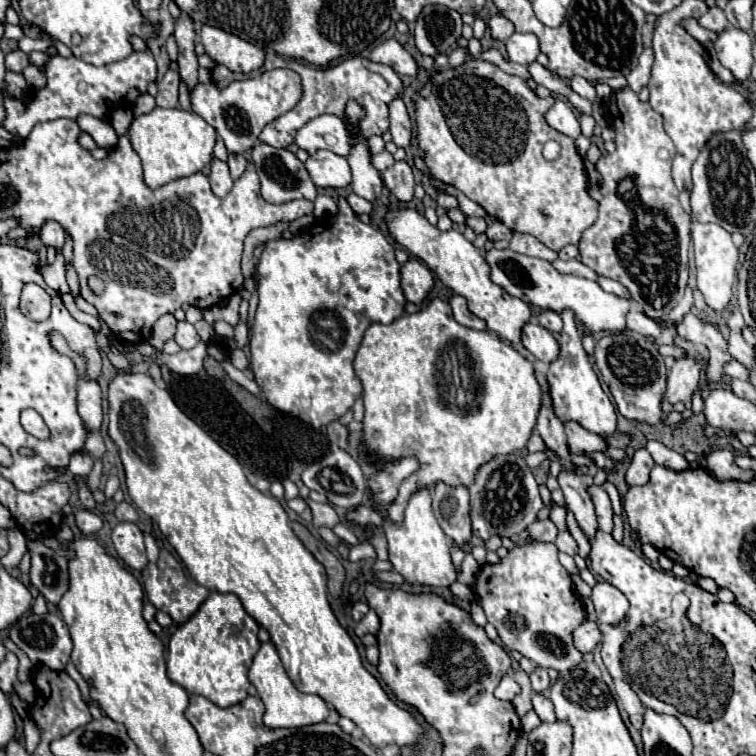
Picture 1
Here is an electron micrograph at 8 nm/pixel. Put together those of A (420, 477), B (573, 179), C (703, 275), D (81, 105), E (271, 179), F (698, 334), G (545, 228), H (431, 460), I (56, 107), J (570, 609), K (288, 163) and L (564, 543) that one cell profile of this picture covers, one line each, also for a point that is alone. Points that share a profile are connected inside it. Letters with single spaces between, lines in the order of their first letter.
A H
B G
C
D I
E K
F
J
L

